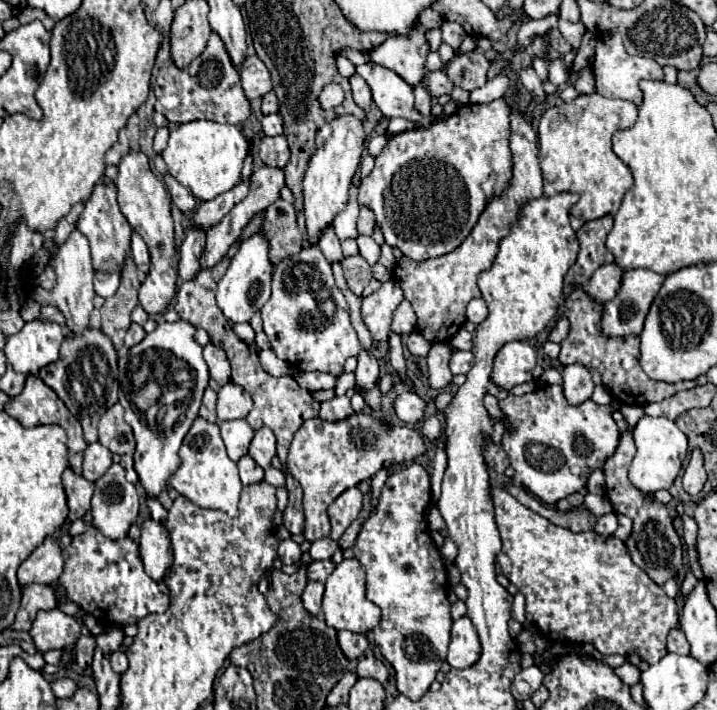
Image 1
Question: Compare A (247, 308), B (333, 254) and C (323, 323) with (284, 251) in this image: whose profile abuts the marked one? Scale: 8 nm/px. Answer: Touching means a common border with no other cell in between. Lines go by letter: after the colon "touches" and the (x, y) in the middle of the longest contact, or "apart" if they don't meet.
A: touches (268, 248)
B: apart
C: touches (289, 256)

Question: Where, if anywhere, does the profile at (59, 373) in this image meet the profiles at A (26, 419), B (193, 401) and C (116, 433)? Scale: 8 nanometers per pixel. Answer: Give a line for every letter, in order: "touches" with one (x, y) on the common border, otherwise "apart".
A: touches (65, 405)
B: touches (117, 372)
C: touches (100, 419)

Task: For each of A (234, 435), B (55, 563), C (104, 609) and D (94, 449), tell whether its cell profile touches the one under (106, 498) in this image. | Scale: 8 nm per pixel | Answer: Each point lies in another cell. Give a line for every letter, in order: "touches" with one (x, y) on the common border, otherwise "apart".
A: apart
B: apart
C: touches (105, 536)
D: touches (104, 473)

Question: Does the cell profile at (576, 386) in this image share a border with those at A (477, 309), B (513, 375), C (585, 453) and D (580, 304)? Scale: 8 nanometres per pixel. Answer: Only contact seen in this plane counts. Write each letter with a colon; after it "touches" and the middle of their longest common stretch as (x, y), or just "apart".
A: apart
B: apart
C: touches (568, 401)
D: touches (576, 362)

